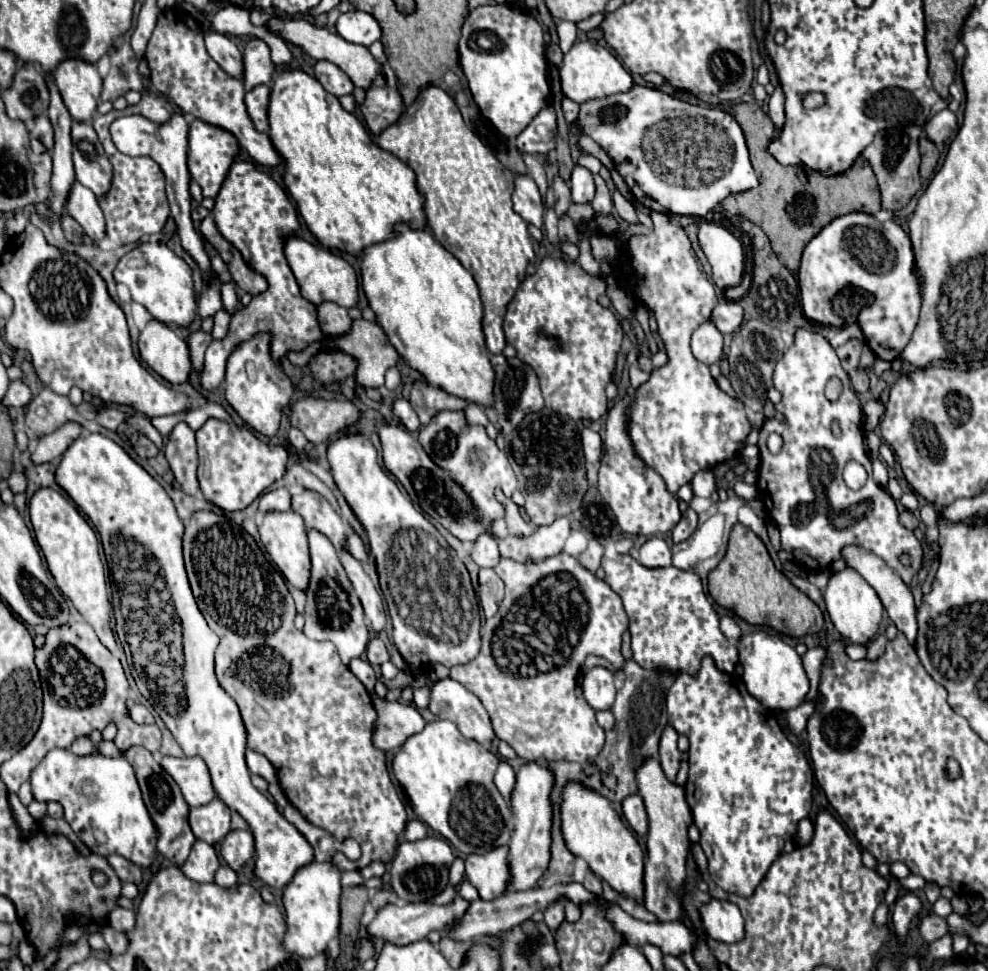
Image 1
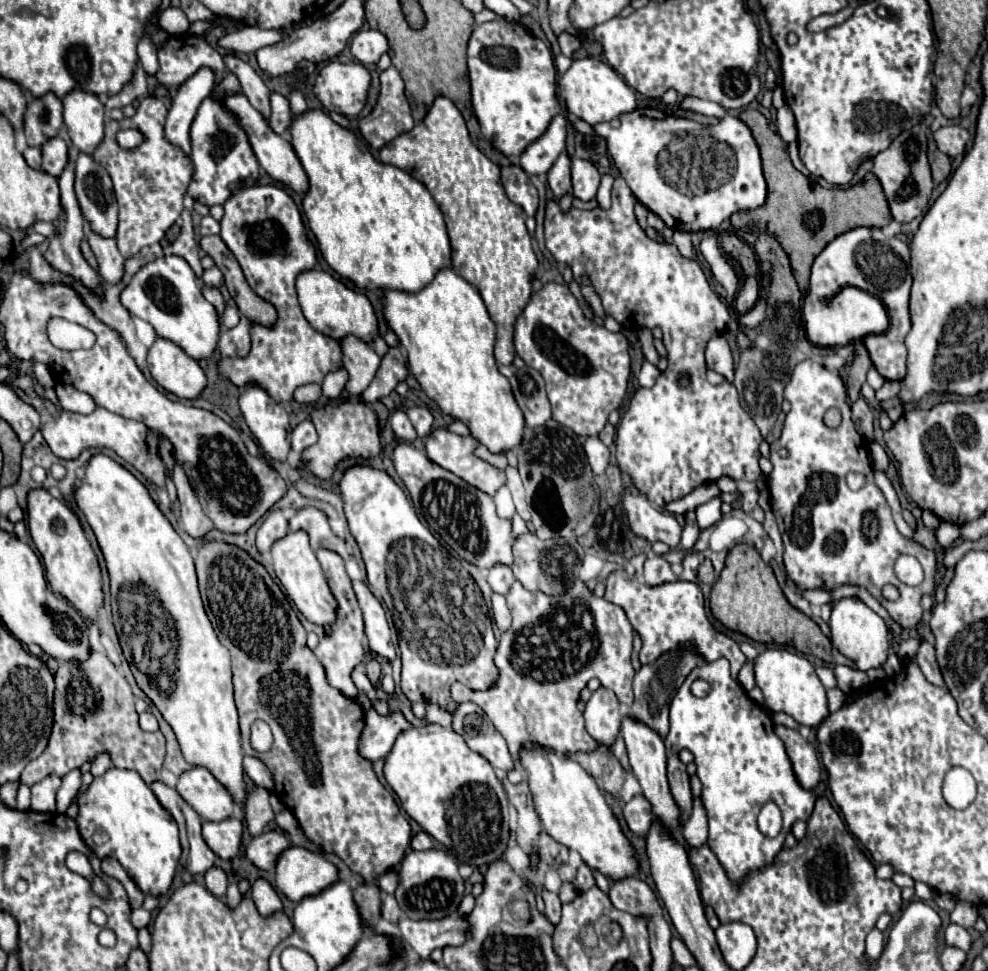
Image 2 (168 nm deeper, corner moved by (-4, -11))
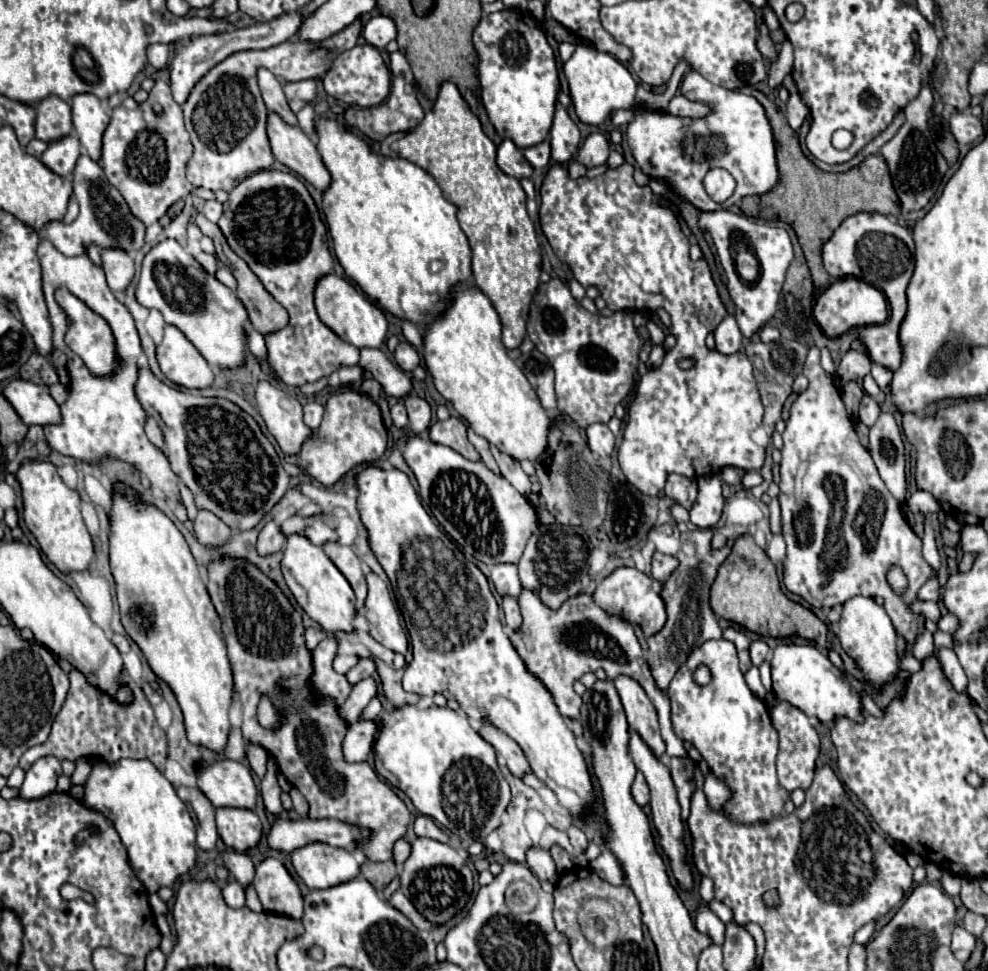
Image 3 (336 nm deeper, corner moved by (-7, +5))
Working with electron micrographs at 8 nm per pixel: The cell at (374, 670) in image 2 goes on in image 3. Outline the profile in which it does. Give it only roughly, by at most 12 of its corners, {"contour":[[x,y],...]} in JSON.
{"contour":[[362,660],[346,672],[350,684],[370,678],[376,672],[374,662]]}

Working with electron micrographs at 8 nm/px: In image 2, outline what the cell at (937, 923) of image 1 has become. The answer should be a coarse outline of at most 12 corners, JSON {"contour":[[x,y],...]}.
{"contour":[[963,926],[945,928],[945,944],[969,950],[971,936]]}

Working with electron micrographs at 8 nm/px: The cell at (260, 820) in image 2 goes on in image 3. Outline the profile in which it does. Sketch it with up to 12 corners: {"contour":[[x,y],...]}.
{"contour":[[256,744],[248,746],[250,768],[262,778],[268,752]]}

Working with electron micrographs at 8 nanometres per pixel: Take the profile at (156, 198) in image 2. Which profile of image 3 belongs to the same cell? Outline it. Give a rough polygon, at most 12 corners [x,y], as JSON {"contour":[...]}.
{"contour":[[118,106],[102,168],[146,226],[194,190],[182,108]]}

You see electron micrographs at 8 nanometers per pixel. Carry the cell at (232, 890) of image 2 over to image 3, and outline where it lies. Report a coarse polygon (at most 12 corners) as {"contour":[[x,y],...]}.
{"contour":[[230,880],[222,888],[230,908],[242,908],[244,888]]}

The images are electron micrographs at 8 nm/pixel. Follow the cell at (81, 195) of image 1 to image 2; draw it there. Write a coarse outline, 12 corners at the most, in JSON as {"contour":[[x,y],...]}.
{"contour":[[91,228],[85,234],[105,284],[123,276],[125,258],[115,238],[103,238]]}

